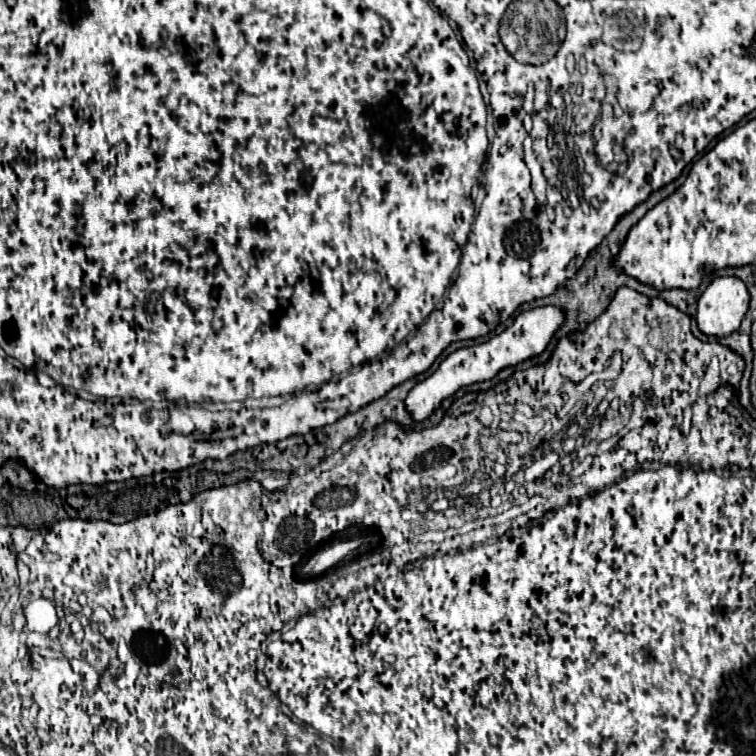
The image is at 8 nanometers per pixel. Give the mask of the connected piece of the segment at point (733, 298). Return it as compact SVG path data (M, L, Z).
M718 277L698 299L696 321L702 333L714 337L732 335L746 311L750 295L742 279L738 277Z

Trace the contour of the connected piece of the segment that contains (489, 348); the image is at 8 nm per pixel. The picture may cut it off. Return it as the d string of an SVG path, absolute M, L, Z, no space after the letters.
M556 305L534 307L534 309L528 309L528 311L522 311L514 319L514 323L508 329L504 329L500 335L496 335L496 337L492 337L492 339L488 339L480 345L462 347L462 349L450 353L428 379L416 383L414 389L410 389L410 393L404 401L406 411L410 413L410 417L414 421L428 419L442 405L442 401L452 397L460 387L488 381L500 369L518 365L526 359L532 359L532 357L540 355L548 347L548 343L552 341L556 331L564 325L564 321L566 321L566 313L562 313L562 309L558 309Z

